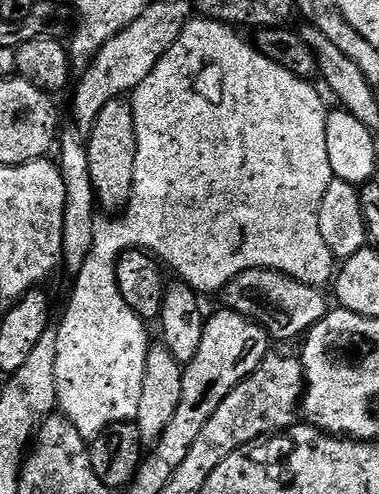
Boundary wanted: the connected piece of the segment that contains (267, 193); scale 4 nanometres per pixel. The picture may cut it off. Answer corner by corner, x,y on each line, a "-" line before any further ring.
198,16
196,19
190,19
185,24
185,30
179,35
179,39
174,45
164,53
159,59
159,63
155,63
155,71
151,71
151,75
147,75
147,79
143,79
143,83
139,83
139,87
133,90
131,100
133,102
133,114
135,115
135,131
137,132
137,154
135,155
135,179
133,180
133,194
129,200
128,205
125,206
120,215
110,216
109,221
104,219
98,220
95,226
95,233
93,235
93,246
87,255
87,261
83,263
83,267
75,275
77,281
73,285
73,290
69,293
69,302
65,305
65,314
61,317
61,322
55,325
57,331
57,354
55,355
55,383
57,384
57,404
60,412
69,418
69,422
78,429
82,437
92,439
98,433
103,432
108,425
114,425
120,421
133,421
139,411
139,395
143,395
143,371
147,367
147,355
149,354
149,347
151,338
147,330
146,322
142,321
139,315
135,315
135,311
131,311
131,307
127,307
127,303
123,299
123,295
119,295
119,283
117,282
117,260
121,258
122,253
127,249
143,249
146,251
157,251
153,249
169,249
169,265
170,270
173,269
189,269
194,265
197,268
197,281
196,284
202,290
206,289
207,292
216,294
218,291
224,289
225,284
231,279
235,279
235,275
239,275
248,269
273,269
277,273
286,273
289,277
294,277
297,281
302,281
308,285
315,285
318,287
325,287
334,280
335,277
335,258
333,252
327,247
327,243
323,243
323,235
319,231
319,203
323,203
323,194
327,192
327,187
333,182
334,175
331,171
331,159
327,159
327,104
312,89
310,82
304,77
296,77
291,75
291,71
287,71
283,67
279,67
279,63
271,63
271,59
267,59
267,55
263,55
252,44
249,45
240,37
240,32
235,31
232,25
222,25
220,21
210,21
208,17

